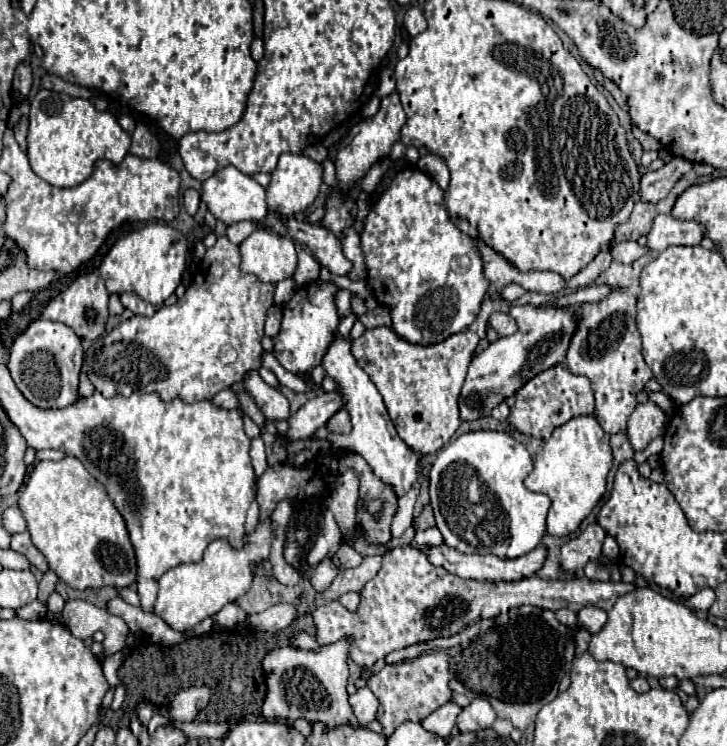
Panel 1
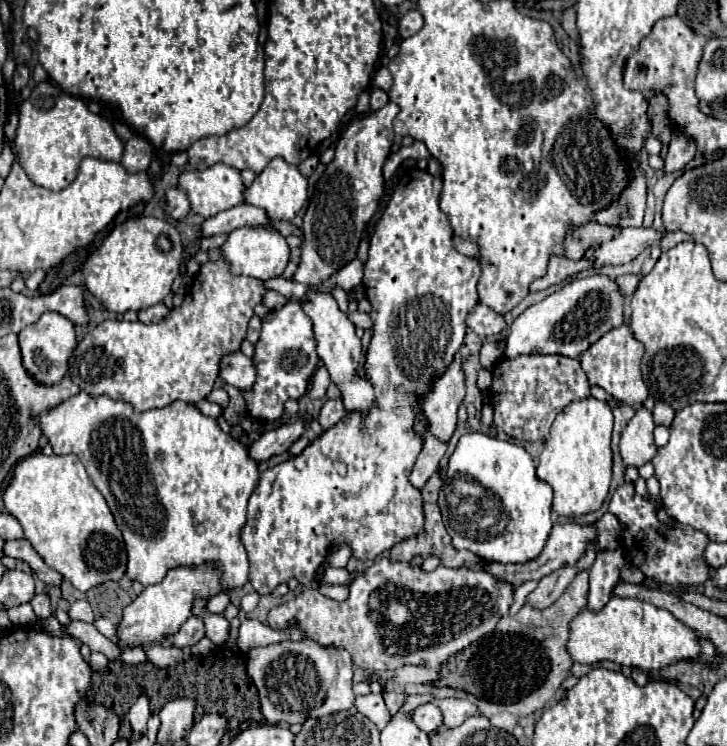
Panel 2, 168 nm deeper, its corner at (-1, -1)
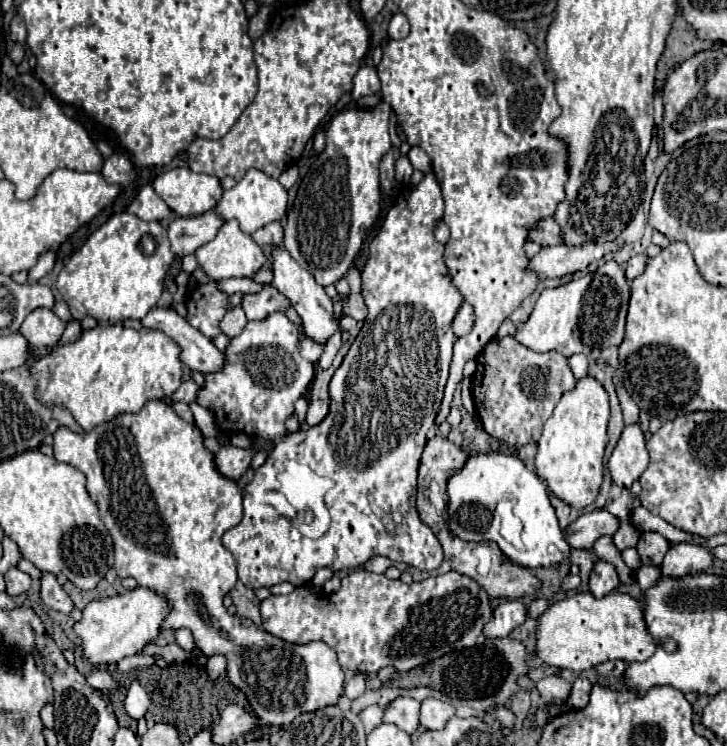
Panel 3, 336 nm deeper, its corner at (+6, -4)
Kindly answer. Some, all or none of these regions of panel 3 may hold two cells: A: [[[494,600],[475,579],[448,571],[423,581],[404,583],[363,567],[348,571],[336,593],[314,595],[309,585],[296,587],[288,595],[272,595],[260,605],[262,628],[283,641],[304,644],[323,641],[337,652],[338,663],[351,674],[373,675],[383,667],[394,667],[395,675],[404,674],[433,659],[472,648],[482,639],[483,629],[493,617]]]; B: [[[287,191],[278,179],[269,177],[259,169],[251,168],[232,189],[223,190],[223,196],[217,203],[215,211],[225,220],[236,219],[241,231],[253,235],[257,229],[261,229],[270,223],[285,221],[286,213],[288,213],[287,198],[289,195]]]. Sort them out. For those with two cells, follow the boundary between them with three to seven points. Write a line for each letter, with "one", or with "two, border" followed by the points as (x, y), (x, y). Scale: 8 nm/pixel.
A: one
B: one

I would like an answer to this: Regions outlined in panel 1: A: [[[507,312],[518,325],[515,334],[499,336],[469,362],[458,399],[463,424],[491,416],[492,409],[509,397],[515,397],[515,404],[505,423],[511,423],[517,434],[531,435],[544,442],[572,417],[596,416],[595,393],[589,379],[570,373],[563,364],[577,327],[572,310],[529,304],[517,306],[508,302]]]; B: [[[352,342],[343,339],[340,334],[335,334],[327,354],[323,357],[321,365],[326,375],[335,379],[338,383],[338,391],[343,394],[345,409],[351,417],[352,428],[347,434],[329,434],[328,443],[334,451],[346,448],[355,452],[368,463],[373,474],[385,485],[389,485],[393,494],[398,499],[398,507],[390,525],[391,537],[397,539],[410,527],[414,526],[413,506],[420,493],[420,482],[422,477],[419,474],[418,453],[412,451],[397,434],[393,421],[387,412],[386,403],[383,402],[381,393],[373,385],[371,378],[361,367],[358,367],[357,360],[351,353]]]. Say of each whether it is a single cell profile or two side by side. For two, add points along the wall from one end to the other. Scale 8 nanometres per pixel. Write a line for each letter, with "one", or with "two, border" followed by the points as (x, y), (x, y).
A: two, border (562, 363), (559, 362), (535, 374), (515, 396)
B: two, border (419, 474), (410, 489), (398, 499)

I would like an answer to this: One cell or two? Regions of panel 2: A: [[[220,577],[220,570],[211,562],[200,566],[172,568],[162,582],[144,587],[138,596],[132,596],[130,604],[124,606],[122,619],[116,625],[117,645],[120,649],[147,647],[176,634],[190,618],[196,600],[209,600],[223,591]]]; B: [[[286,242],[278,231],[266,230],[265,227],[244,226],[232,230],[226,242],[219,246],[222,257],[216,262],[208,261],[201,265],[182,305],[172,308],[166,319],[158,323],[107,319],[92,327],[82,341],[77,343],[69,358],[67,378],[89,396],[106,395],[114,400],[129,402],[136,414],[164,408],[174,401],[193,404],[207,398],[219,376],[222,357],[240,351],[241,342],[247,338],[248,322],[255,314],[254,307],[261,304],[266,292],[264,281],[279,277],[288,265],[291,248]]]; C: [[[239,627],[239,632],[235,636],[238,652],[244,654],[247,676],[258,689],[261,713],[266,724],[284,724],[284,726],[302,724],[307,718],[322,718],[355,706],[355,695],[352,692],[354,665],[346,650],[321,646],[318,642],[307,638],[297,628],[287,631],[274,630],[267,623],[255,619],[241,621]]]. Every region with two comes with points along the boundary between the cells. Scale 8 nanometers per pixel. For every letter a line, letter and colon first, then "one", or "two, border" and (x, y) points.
A: one
B: two, border (220, 257), (226, 262), (228, 269), (232, 273), (255, 277), (263, 281)
C: two, border (306, 638), (285, 639), (258, 645), (243, 653)

